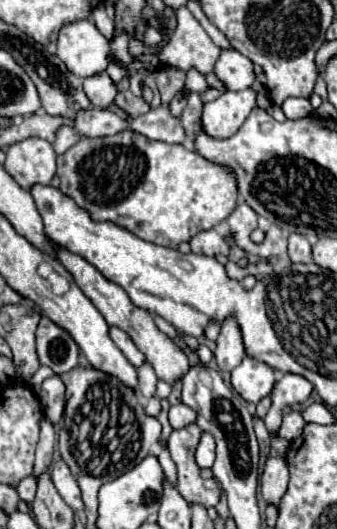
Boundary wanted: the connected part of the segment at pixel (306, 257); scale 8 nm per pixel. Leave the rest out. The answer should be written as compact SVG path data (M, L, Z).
M291 234L289 236L289 244L287 244L287 252L291 262L311 262L311 244L307 242L307 238L303 234Z

